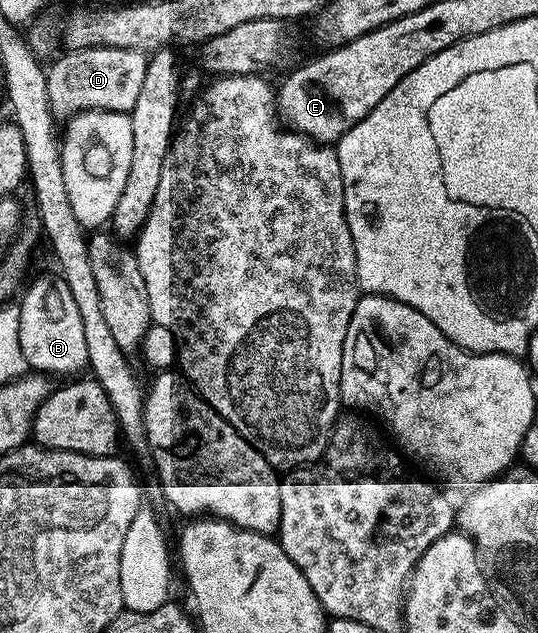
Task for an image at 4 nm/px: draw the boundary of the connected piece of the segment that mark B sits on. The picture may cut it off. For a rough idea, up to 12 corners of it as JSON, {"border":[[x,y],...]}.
{"border":[[58,275],[18,301],[28,369],[88,369],[82,315]]}

